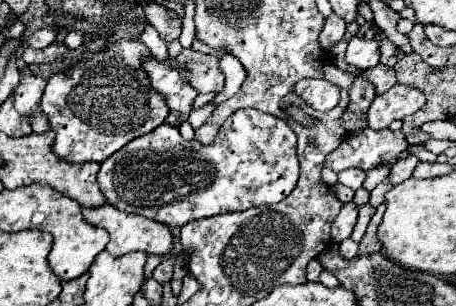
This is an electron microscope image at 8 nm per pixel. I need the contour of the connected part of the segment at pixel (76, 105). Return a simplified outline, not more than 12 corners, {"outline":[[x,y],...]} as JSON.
{"outline":[[139,39],[55,73],[55,153],[105,161],[159,127],[167,99]]}

